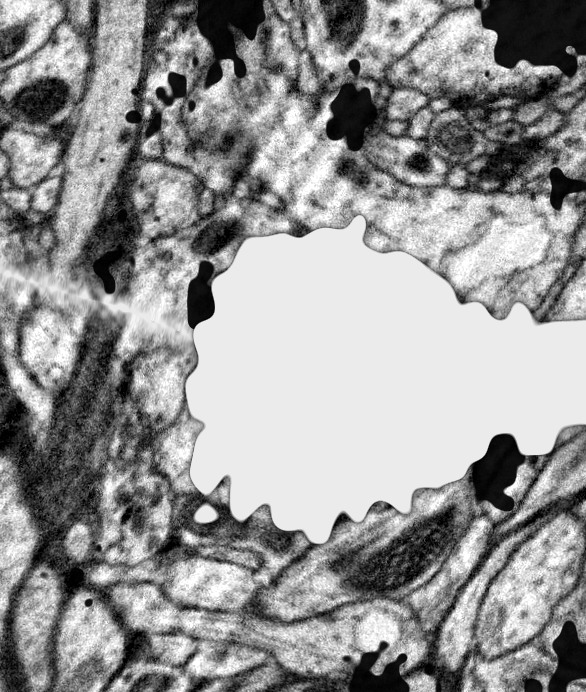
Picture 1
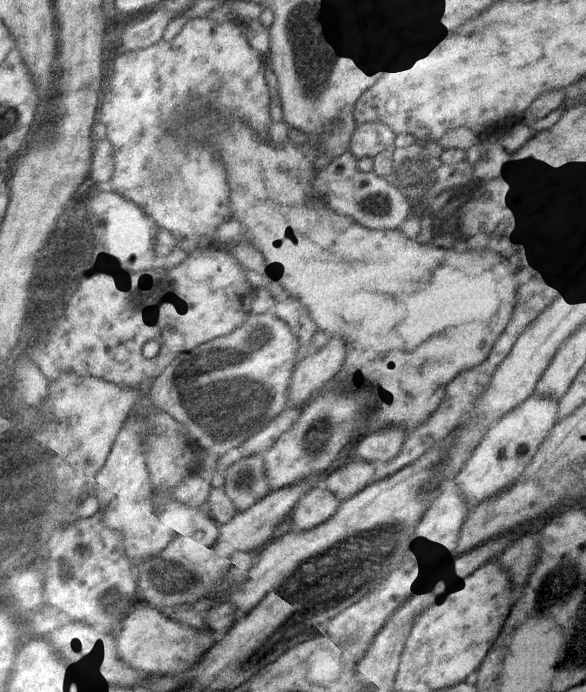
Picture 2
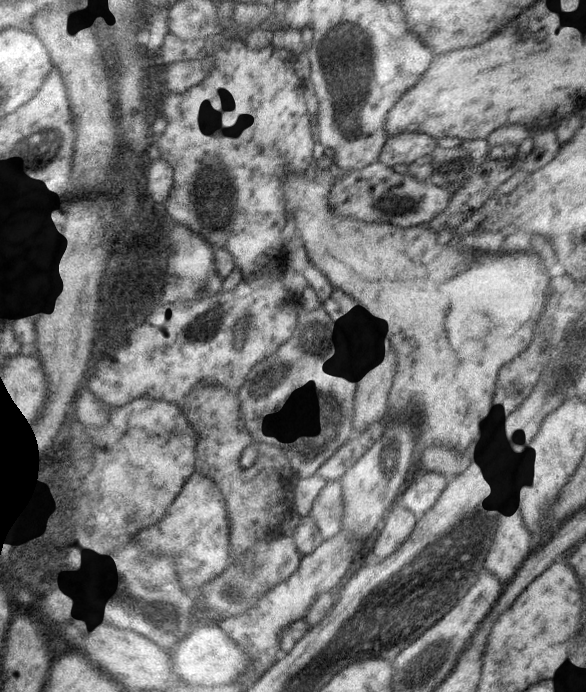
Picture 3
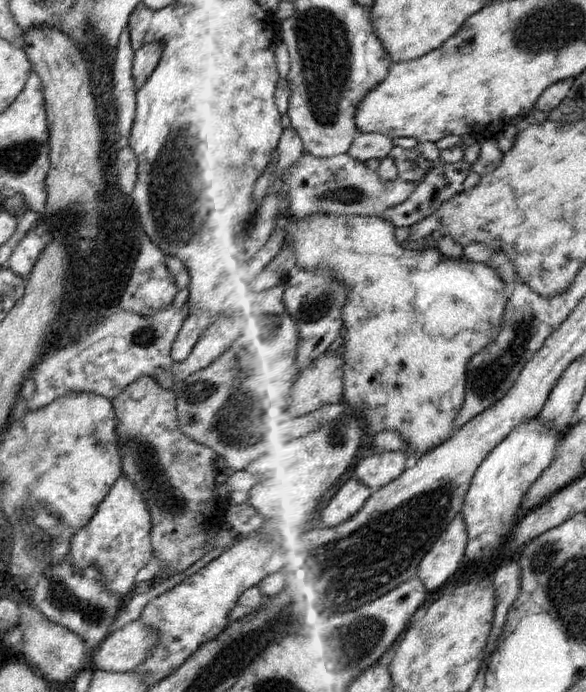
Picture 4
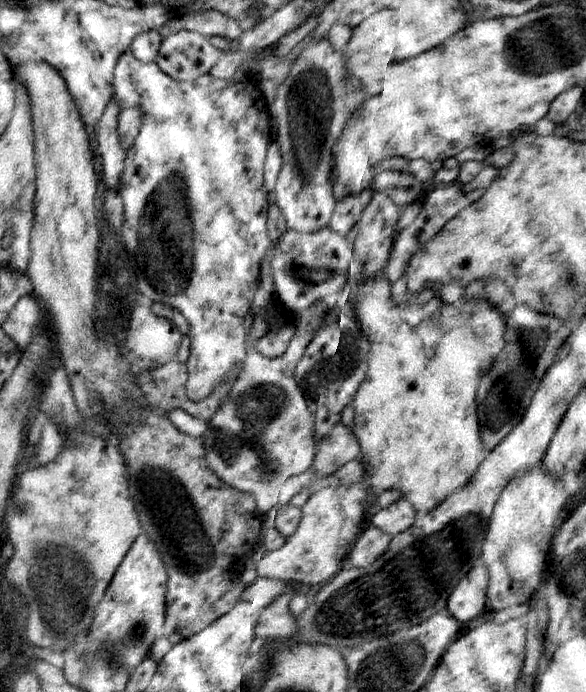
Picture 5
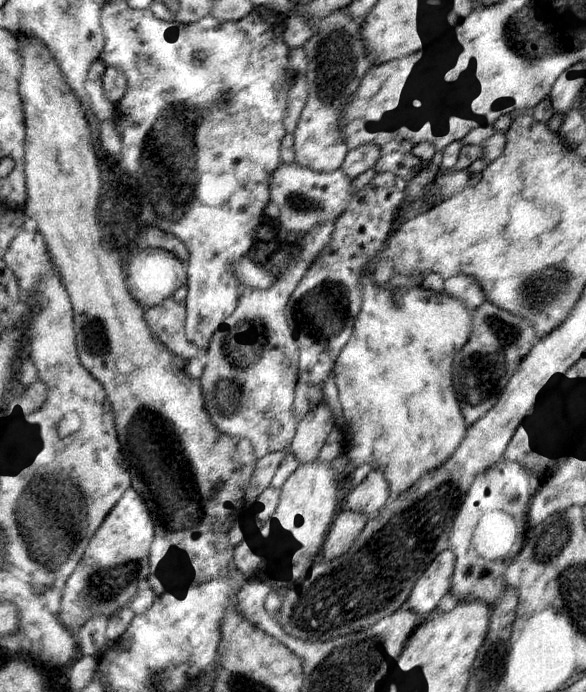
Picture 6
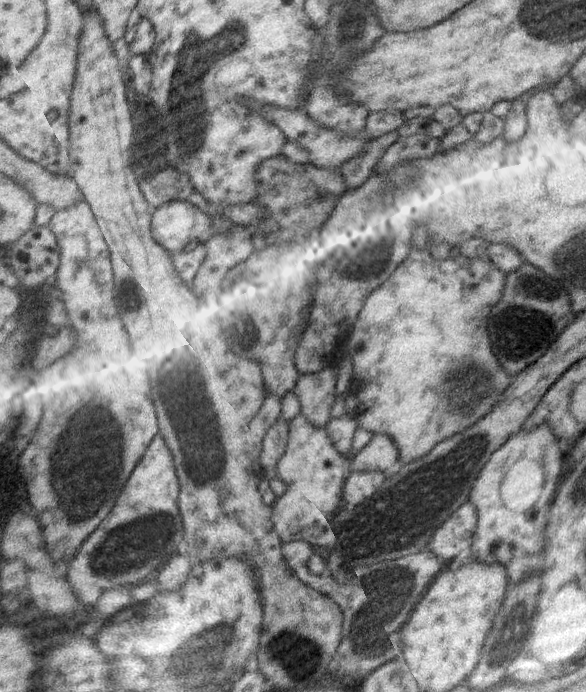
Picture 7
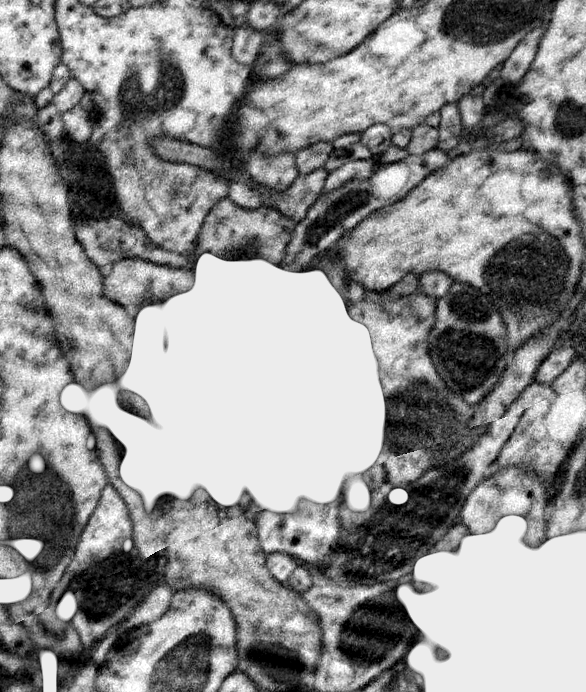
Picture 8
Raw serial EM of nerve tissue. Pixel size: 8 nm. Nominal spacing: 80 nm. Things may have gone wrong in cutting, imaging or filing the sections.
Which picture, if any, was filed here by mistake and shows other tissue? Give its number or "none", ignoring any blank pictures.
none

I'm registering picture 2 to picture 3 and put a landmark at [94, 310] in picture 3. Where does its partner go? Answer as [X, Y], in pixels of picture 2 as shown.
[29, 276]

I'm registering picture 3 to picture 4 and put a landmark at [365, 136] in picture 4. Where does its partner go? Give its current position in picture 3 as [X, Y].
[391, 142]

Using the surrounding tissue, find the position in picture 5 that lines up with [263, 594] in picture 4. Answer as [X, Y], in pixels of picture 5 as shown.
[281, 612]

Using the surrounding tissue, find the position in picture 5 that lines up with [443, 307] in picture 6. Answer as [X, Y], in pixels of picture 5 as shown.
[463, 328]

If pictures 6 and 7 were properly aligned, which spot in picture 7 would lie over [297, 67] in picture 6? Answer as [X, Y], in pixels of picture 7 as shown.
[313, 17]

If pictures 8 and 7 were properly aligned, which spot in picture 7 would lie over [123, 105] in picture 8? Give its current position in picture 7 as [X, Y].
[184, 51]

